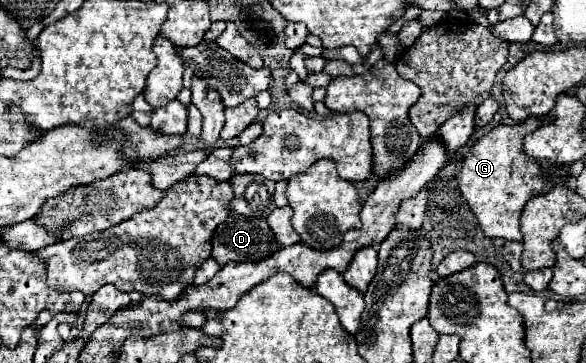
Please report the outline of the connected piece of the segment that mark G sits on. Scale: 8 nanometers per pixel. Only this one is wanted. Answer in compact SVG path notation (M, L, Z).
M530 117L516 125L498 125L490 133L482 135L468 155L462 161L462 167L456 175L458 189L468 201L470 211L476 215L482 231L490 239L508 239L508 241L520 241L520 213L528 199L534 195L540 195L556 185L568 183L568 169L552 164L551 161L542 159L534 161L524 157L522 153L522 139L536 131L538 119Z

